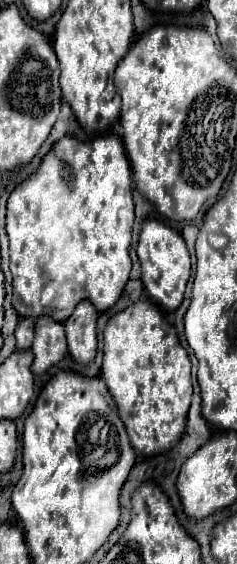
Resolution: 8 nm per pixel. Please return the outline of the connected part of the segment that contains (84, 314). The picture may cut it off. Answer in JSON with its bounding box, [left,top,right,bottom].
[64,300,98,364]

